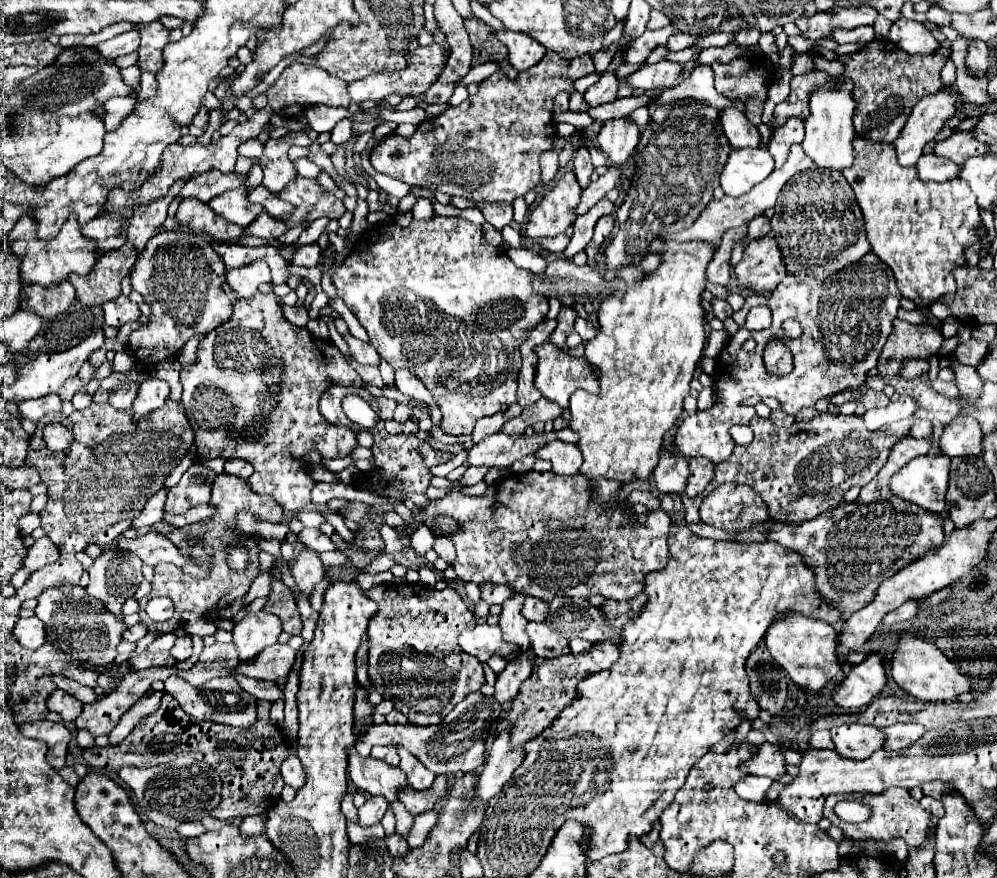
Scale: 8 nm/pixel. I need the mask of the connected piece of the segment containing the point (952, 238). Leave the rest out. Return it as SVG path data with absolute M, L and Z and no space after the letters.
M855 136L853 140L855 160L849 170L845 170L845 178L851 184L857 202L865 216L867 238L873 246L873 252L895 272L897 286L901 294L913 300L917 306L931 306L937 298L947 292L955 292L953 268L965 264L963 248L967 244L977 242L975 226L981 222L979 206L971 188L961 180L947 182L923 182L917 174L915 166L899 166L897 154L891 142L869 142L867 138Z

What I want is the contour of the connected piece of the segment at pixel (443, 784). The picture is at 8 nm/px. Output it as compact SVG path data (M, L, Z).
M437 776L433 786L429 790L413 790L413 788L405 788L399 794L399 800L403 802L403 806L407 808L407 812L411 812L413 816L433 810L435 804L447 794L447 776Z

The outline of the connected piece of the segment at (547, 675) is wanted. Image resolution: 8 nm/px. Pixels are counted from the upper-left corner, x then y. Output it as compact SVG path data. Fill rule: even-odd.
M607 639L596 642L584 654L568 654L553 658L553 660L543 660L537 662L537 666L533 668L533 674L527 682L523 682L519 696L513 702L513 708L507 712L507 718L501 720L499 730L503 730L509 722L513 722L513 744L525 744L533 738L537 738L545 728L549 728L553 724L553 720L559 718L559 714L563 712L563 708L567 704L571 704L571 700L577 696L577 684L591 672L599 672L609 668L615 660L619 658L619 648L617 642Z

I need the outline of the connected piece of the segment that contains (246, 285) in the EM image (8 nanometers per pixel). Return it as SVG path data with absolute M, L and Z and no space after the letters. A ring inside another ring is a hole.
M257 260L249 266L227 272L227 282L237 292L239 298L251 298L257 292L259 284L271 281L271 272L269 272L269 266L265 260Z

